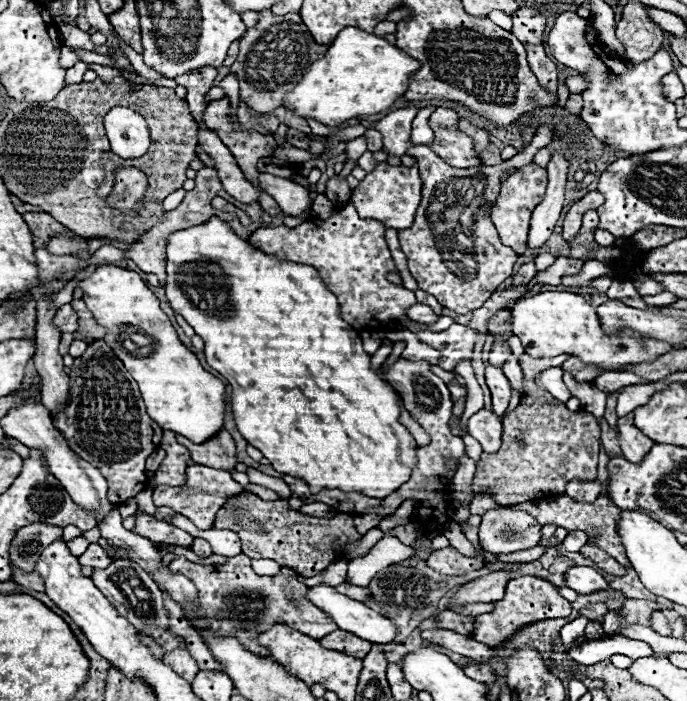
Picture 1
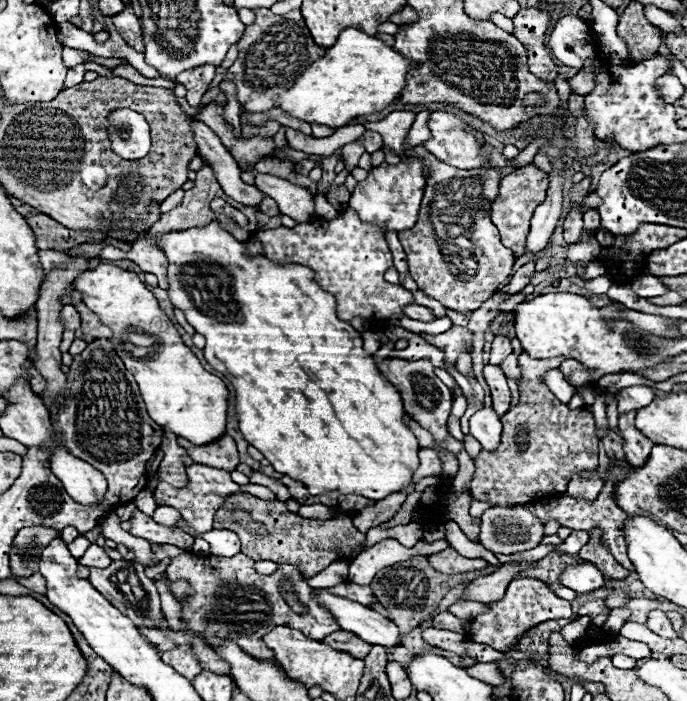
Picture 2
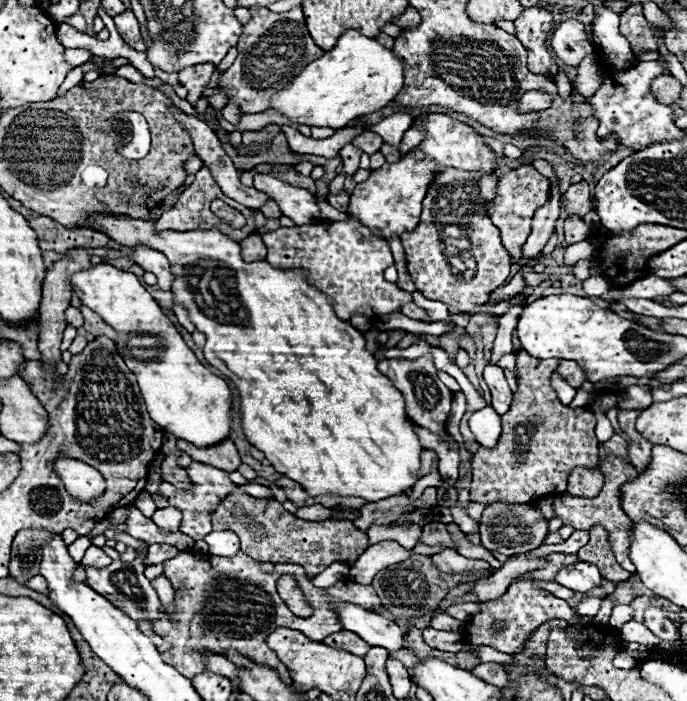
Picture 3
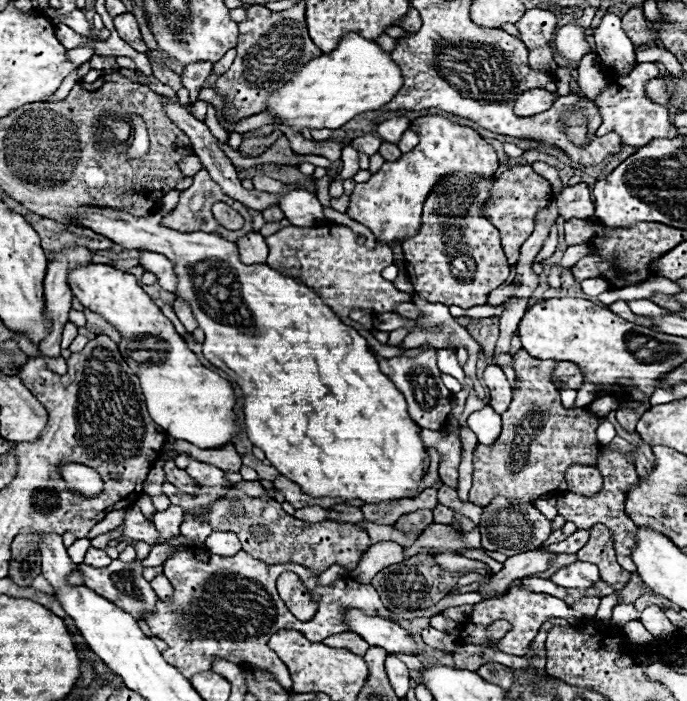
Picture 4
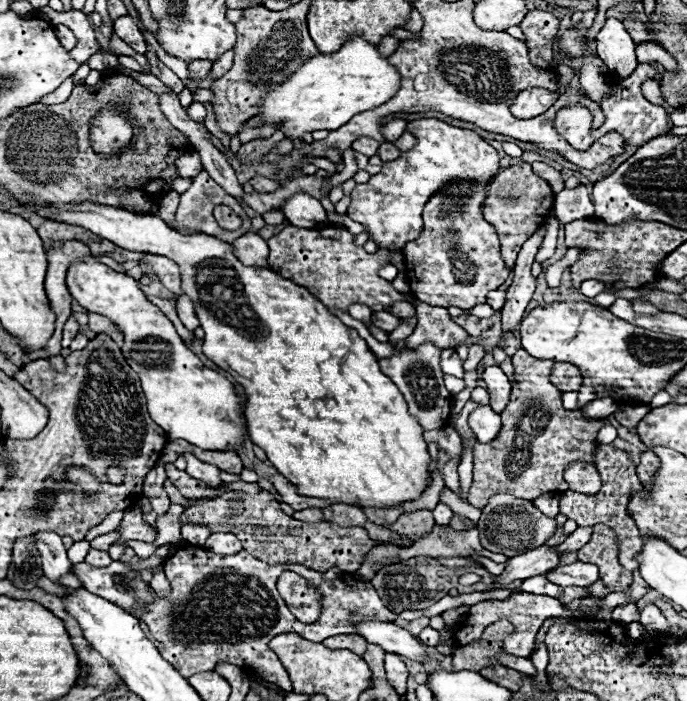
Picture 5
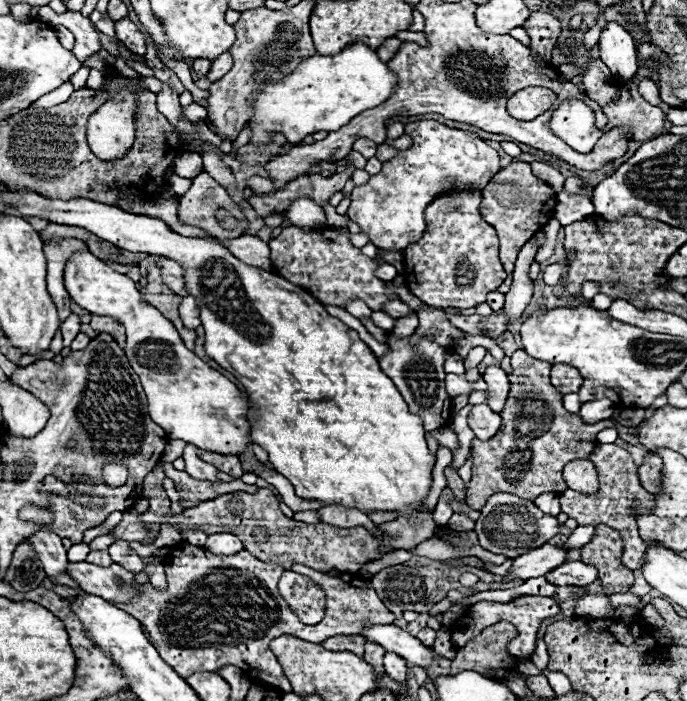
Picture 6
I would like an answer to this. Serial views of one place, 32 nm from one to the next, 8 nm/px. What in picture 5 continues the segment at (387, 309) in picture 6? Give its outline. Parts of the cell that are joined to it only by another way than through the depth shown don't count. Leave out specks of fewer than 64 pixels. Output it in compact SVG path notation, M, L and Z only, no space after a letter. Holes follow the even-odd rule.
M394 302L388 312L392 316L398 316L398 318L410 318L410 316L416 316L416 310L408 304L408 302Z

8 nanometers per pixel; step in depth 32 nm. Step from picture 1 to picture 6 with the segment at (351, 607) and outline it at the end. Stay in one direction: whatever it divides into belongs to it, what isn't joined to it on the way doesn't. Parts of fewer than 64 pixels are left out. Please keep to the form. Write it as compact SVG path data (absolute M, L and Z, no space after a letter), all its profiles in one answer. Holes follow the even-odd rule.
M394 624L370 626L362 632L362 636L366 636L370 642L384 646L388 652L400 654L404 660L420 668L428 668L434 660L434 654L428 646L424 646L418 638L410 636L406 630L400 630Z

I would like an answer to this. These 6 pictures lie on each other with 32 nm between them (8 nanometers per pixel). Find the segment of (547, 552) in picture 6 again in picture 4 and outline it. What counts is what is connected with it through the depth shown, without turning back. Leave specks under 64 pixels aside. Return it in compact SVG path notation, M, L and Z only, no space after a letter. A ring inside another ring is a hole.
M538 548L538 550L528 550L528 552L524 552L524 554L510 556L510 558L504 562L504 568L502 568L498 574L494 574L488 584L482 584L482 588L480 588L478 592L484 594L484 596L496 596L496 594L508 590L508 586L510 586L514 580L528 578L528 576L536 576L538 572L544 572L548 566L552 566L554 556L556 556L556 554L544 552L542 548Z

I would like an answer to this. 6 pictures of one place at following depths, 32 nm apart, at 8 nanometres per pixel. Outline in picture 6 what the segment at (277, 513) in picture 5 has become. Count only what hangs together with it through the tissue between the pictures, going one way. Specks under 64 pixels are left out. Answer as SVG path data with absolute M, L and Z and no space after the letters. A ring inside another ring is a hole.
M158 464L144 480L142 494L148 496L150 508L148 508L148 512L142 514L140 522L144 522L144 526L148 526L148 532L152 534L152 538L148 538L146 544L154 544L154 540L160 536L160 524L172 524L180 532L186 528L198 528L206 534L232 532L242 540L244 548L248 552L252 552L256 558L260 558L264 562L276 562L276 564L284 566L286 570L292 568L294 564L304 564L304 566L312 566L314 570L320 570L320 572L328 572L330 568L338 568L340 572L356 574L366 562L378 560L380 552L414 550L422 540L430 538L436 530L436 522L432 520L432 516L420 514L414 518L416 526L412 526L406 518L398 518L394 522L382 524L382 530L386 530L386 538L376 538L362 526L340 528L340 536L338 536L336 526L320 524L320 522L318 524L304 524L304 522L296 522L296 520L284 516L280 512L280 502L276 500L274 492L266 490L266 488L258 490L256 494L248 494L248 492L222 494L214 500L208 500L196 508L186 510L186 518L180 518L180 514L170 512L170 500L168 500L166 492L162 490L162 480L164 480L162 464ZM258 494L262 496L262 502L258 502L258 498L256 498Z

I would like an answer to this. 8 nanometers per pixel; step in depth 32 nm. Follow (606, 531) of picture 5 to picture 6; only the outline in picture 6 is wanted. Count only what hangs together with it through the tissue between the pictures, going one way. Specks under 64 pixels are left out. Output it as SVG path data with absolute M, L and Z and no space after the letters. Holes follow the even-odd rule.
M606 524L596 526L596 536L588 542L580 552L580 560L588 562L588 566L596 566L598 580L602 582L604 592L618 594L628 592L634 584L634 574L620 562L624 542L620 534Z

